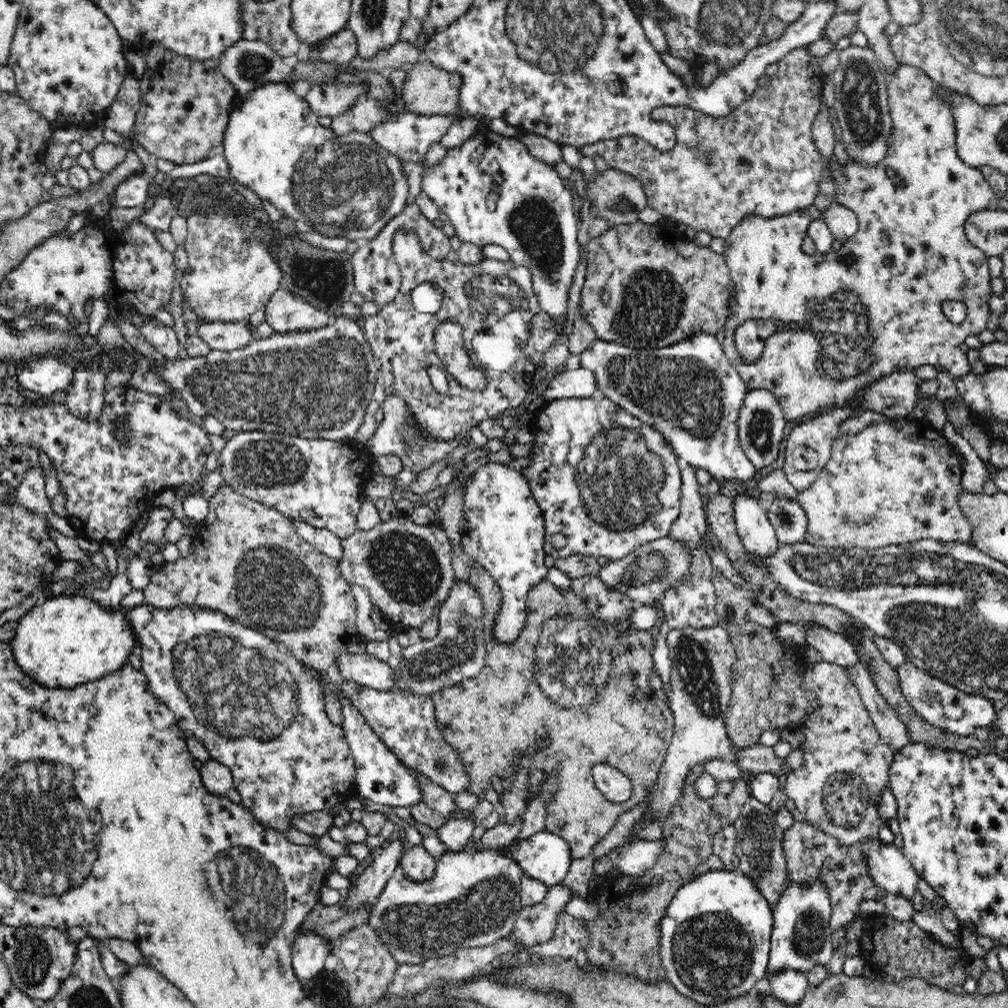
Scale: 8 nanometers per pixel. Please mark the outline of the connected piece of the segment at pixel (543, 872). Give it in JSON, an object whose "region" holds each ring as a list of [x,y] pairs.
{"region":[[[546,830],[520,839],[517,843],[514,841],[509,848],[511,848],[509,858],[518,863],[518,867],[522,869],[524,875],[532,877],[534,880],[540,880],[548,887],[564,881],[573,860],[568,842],[561,836]]]}

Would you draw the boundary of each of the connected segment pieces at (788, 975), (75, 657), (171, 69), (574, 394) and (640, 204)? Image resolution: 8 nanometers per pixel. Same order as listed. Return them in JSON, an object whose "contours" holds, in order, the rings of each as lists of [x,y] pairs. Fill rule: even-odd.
{"contours":[[[[794,969],[770,972],[767,980],[772,996],[778,996],[778,1000],[786,1000],[786,1004],[802,1000],[802,992],[806,992],[809,986],[806,973]]],[[[90,595],[55,596],[40,601],[18,620],[14,636],[8,642],[11,658],[14,658],[15,666],[27,678],[31,678],[37,686],[46,687],[46,690],[60,687],[72,690],[87,681],[98,680],[107,673],[117,671],[122,665],[129,664],[130,652],[138,652],[134,635],[123,620],[125,610],[122,606],[118,610],[106,609],[91,599]]],[[[176,55],[170,62],[159,64],[151,74],[151,88],[142,95],[132,130],[132,138],[155,158],[164,158],[175,164],[194,164],[206,160],[212,148],[218,148],[229,120],[229,114],[240,99],[232,83],[222,74],[216,59],[196,63]]],[[[577,366],[574,370],[560,371],[544,390],[546,402],[562,399],[590,399],[597,396],[594,374]]],[[[612,168],[588,184],[588,196],[600,210],[600,216],[612,225],[638,221],[640,211],[649,206],[642,183]]]]}

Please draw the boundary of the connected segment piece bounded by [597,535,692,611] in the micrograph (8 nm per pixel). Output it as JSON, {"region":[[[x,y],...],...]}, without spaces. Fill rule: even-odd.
{"region":[[[667,535],[662,539],[654,540],[652,543],[646,543],[631,550],[629,555],[620,560],[609,560],[600,567],[597,577],[609,589],[612,587],[618,592],[624,592],[638,605],[651,606],[657,611],[660,610],[658,606],[664,598],[664,592],[674,588],[682,578],[686,578],[690,574],[690,564],[692,564],[692,555],[684,547],[684,543],[673,540]],[[656,602],[658,602],[658,606]]]}

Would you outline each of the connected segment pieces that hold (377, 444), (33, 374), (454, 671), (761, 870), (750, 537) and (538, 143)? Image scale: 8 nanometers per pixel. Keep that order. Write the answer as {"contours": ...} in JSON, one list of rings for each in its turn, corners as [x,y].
{"contours":[[[[387,395],[387,399],[382,404],[382,412],[384,418],[377,424],[377,428],[370,440],[365,443],[365,447],[369,448],[374,458],[378,456],[388,456],[388,454],[395,454],[404,463],[404,468],[410,471],[416,471],[415,476],[418,476],[419,471],[430,468],[436,460],[444,460],[454,448],[458,445],[458,439],[452,439],[446,442],[441,440],[430,440],[423,438],[423,432],[417,432],[413,426],[413,420],[409,416],[409,412],[405,410],[403,400],[398,399],[396,395]]],[[[34,358],[24,370],[17,372],[17,382],[26,390],[50,398],[69,389],[73,370],[63,358]]],[[[467,579],[464,581],[456,581],[453,583],[453,587],[449,590],[449,595],[445,598],[445,601],[441,603],[438,615],[438,632],[436,636],[430,640],[420,640],[419,644],[409,645],[403,648],[403,659],[401,661],[391,661],[390,667],[392,667],[392,673],[394,676],[391,677],[391,682],[399,688],[399,690],[404,690],[406,693],[414,694],[418,696],[432,695],[445,687],[450,687],[451,685],[458,684],[460,681],[464,681],[471,677],[476,677],[480,674],[481,670],[486,664],[486,634],[482,631],[484,628],[484,623],[482,623],[483,610],[481,606],[481,600],[477,594],[477,588],[471,588],[470,583]]],[[[752,796],[742,806],[741,814],[735,820],[734,826],[737,830],[735,853],[738,856],[738,869],[753,878],[761,895],[765,896],[772,907],[776,906],[778,898],[790,884],[787,880],[787,864],[782,846],[785,829],[778,825],[775,813],[769,806]]],[[[749,492],[736,495],[733,501],[737,534],[745,550],[761,562],[766,562],[776,554],[780,543],[770,519],[766,518],[763,503]]],[[[524,132],[520,138],[526,150],[539,162],[544,162],[547,166],[554,167],[560,177],[572,177],[572,168],[562,159],[561,148],[557,141],[550,140],[549,137],[540,136],[537,133]]]]}

